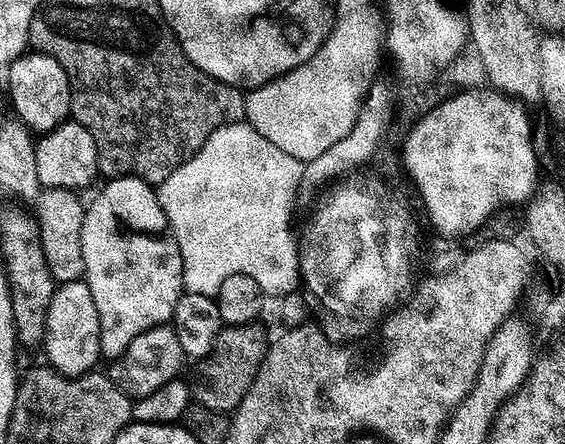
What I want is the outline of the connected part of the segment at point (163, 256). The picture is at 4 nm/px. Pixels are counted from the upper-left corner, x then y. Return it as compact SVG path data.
M114 178L105 181L103 184L105 186L101 188L100 195L98 195L92 203L87 203L86 209L84 211L84 260L86 263L86 281L88 283L88 287L90 288L90 296L94 296L94 308L98 308L98 318L100 320L100 353L105 359L113 360L121 357L124 351L127 350L129 344L138 336L142 336L142 332L146 332L147 330L149 330L150 328L154 328L155 326L162 326L171 323L174 312L176 311L176 305L178 304L178 300L183 296L186 291L184 289L184 261L182 260L182 252L178 248L175 236L170 233L168 217L166 216L166 212L162 208L159 193L157 193L157 191L154 189L153 183L144 182L140 178Z

